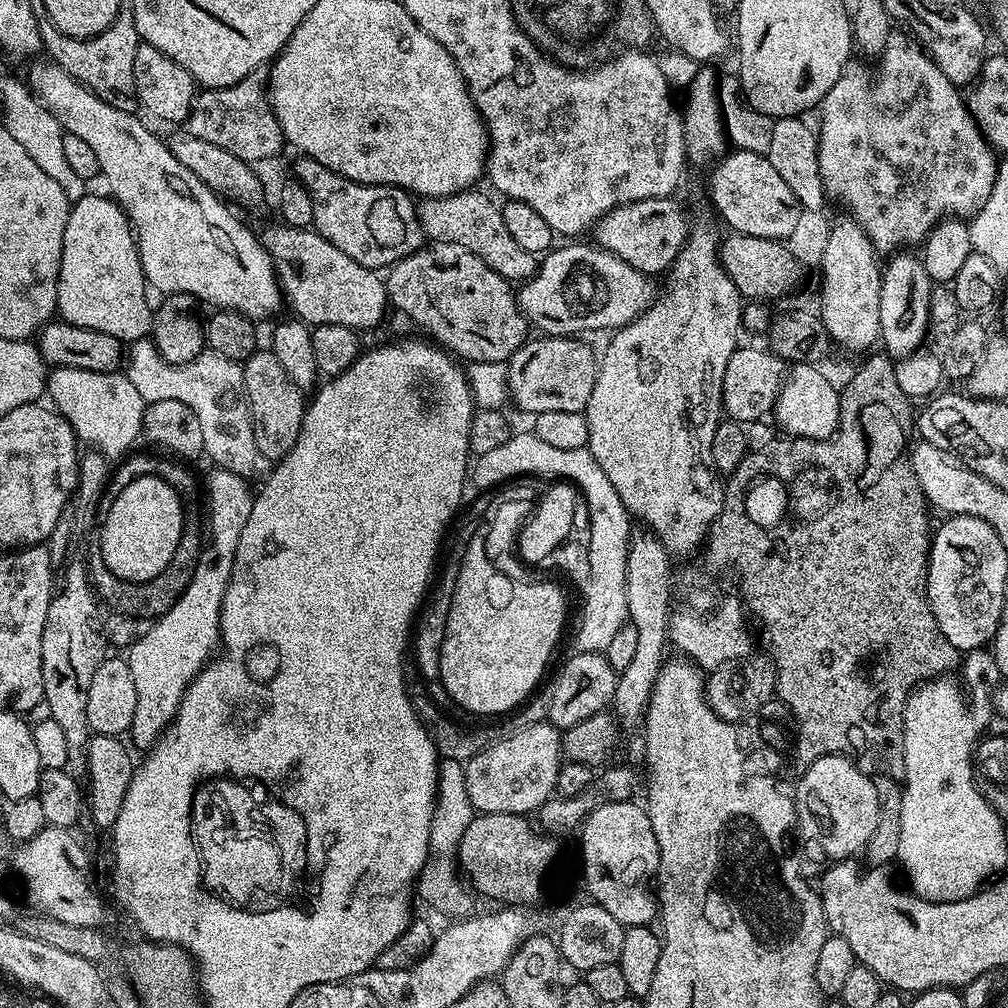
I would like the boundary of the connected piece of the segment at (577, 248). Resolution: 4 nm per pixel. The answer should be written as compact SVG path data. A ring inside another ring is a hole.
M564 242L564 245L553 247L539 261L535 274L523 281L518 288L518 303L524 317L528 319L537 333L546 336L571 336L584 334L580 332L600 332L603 328L615 330L626 327L631 320L638 318L651 306L654 299L653 281L644 273L634 270L622 258L610 254L604 248L592 244Z

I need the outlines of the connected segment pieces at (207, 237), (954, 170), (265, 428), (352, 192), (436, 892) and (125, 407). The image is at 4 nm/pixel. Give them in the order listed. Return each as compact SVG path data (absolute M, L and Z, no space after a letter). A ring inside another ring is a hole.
M37 59L32 62L37 64L29 66L26 83L32 95L50 110L50 114L54 114L54 118L58 118L67 135L90 142L103 179L108 179L107 191L123 208L134 229L147 287L169 292L172 296L193 296L204 304L213 304L213 309L240 312L254 322L260 322L263 316L274 315L280 308L280 298L282 302L282 287L272 256L261 244L259 235L255 231L252 233L227 208L229 205L208 188L198 174L194 174L194 170L182 166L167 143L159 140L139 120L139 115L118 110L118 106L110 106L110 102L102 102L98 94L66 74L62 66L53 64L51 59L43 59Z
M904 30L889 36L874 71L855 64L844 69L834 87L844 88L844 92L864 92L864 96L825 94L818 105L817 158L825 197L844 204L848 211L845 213L860 225L873 248L887 254L911 249L911 244L923 245L932 229L945 218L975 216L990 198L990 190L994 190L998 156L980 131L965 97L960 97L961 89L938 70L922 45ZM884 68L900 68L900 80L896 80L900 96L880 96L884 92Z
M257 350L249 360L243 361L242 367L254 439L268 460L279 462L286 454L290 454L290 450L294 450L298 442L304 421L305 393L290 378L290 374L282 370L282 362L274 358L271 350Z
M306 155L299 159L294 176L314 202L311 227L326 238L326 242L334 242L342 254L350 254L354 262L367 268L384 270L414 254L425 243L426 237L416 213L417 201L403 188L359 184Z
M443 757L437 765L436 804L430 822L428 843L430 855L418 877L418 896L419 899L421 896L434 911L441 912L444 916L452 916L448 918L467 918L474 912L473 893L469 885L458 875L456 855L460 851L462 834L466 834L466 826L470 826L475 815L475 808L466 791L464 764L456 759Z
M55 367L47 375L46 392L53 400L53 407L75 429L77 435L86 434L92 446L110 460L123 457L143 433L147 403L121 371L98 372L80 367Z

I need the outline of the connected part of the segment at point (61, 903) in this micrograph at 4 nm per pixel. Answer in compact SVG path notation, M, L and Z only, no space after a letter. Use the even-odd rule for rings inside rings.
M46 826L34 838L23 841L12 864L24 879L24 892L41 916L49 916L58 922L70 922L70 926L100 928L104 920L104 900L92 885L92 868L84 848L72 837L67 828Z

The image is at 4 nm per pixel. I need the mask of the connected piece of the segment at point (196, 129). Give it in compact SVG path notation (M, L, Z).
M262 67L246 74L246 78L242 78L242 82L238 82L234 86L201 91L197 95L196 101L192 103L192 109L186 121L188 135L197 136L206 142L214 142L214 146L222 146L226 150L230 150L230 154L249 162L268 160L271 156L278 155L280 147L285 147L286 141L284 130L272 109L272 101L266 91L269 79L269 69Z

